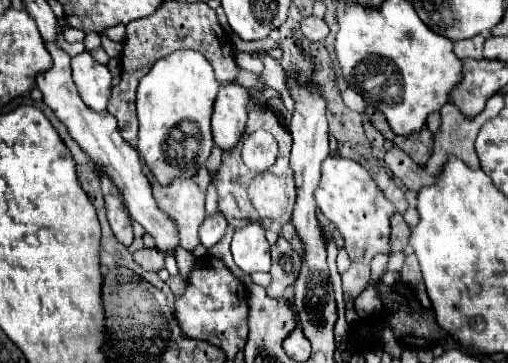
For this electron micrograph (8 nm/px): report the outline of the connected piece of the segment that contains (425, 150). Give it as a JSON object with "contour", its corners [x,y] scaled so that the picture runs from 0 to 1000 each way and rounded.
{"contour":[[[839,353],[823,369],[811,369],[811,375],[795,375],[795,391],[783,391],[783,402],[791,413],[799,413],[823,452],[835,457],[835,446],[846,435],[846,419],[850,419],[850,380],[846,369],[839,364]]]}

